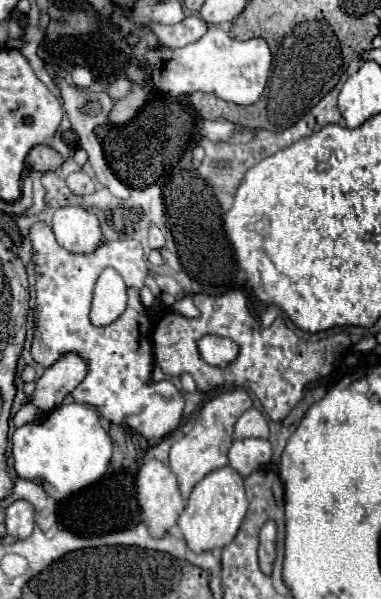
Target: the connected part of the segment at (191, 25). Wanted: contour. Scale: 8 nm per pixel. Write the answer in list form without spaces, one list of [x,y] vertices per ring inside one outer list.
[[[186,16],[182,22],[178,22],[174,26],[154,24],[152,30],[158,36],[162,46],[180,48],[180,46],[186,46],[186,44],[196,42],[198,38],[202,38],[208,30],[208,24],[198,16]]]

